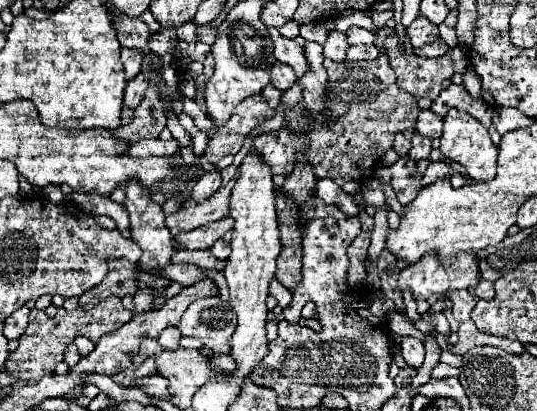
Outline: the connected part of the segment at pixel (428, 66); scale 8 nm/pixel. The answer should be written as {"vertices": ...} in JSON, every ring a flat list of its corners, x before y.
{"vertices":[[390,34,384,40,384,52,388,54,390,64,392,64,394,72,396,72,396,84,404,92,412,94,414,98,430,98,430,100,438,98,438,94,442,90,442,82,452,78,454,74,464,74,466,68,468,68,468,60,466,60,464,48,450,48,446,52,446,56,442,56,442,58,420,58,416,54,408,54,402,48,396,48,396,46,400,46,400,40,398,40,396,34]]}

